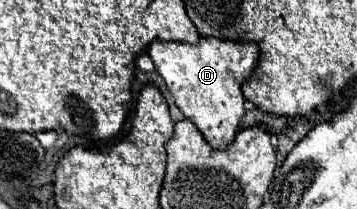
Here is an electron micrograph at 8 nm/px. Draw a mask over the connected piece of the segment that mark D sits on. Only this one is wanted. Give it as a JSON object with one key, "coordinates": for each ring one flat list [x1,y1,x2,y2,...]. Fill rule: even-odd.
{"coordinates":[[200,38,196,46,182,42,152,42,148,46,148,54,184,118,196,124,212,148,226,150,240,130,240,122,246,112,242,84,252,76,258,64,258,46,254,42]]}

